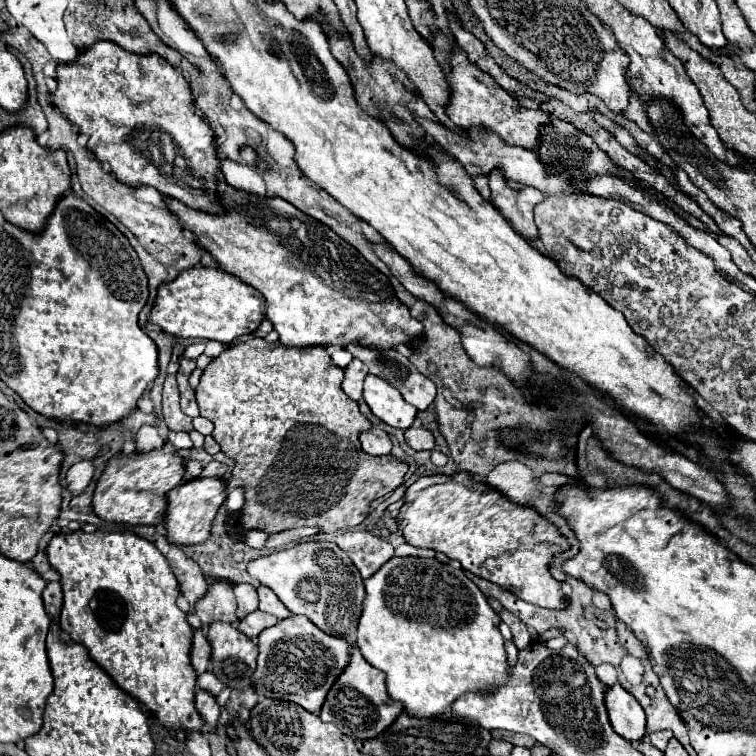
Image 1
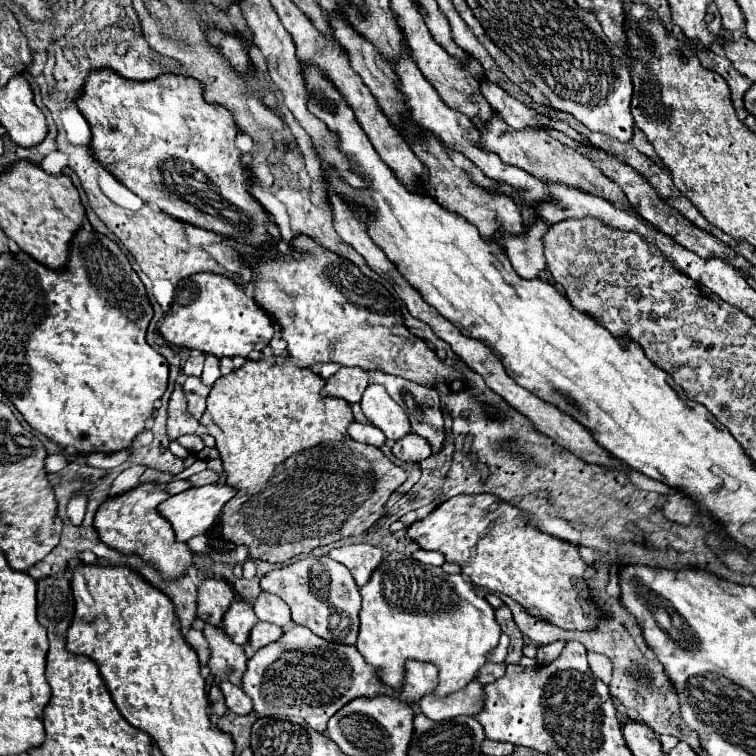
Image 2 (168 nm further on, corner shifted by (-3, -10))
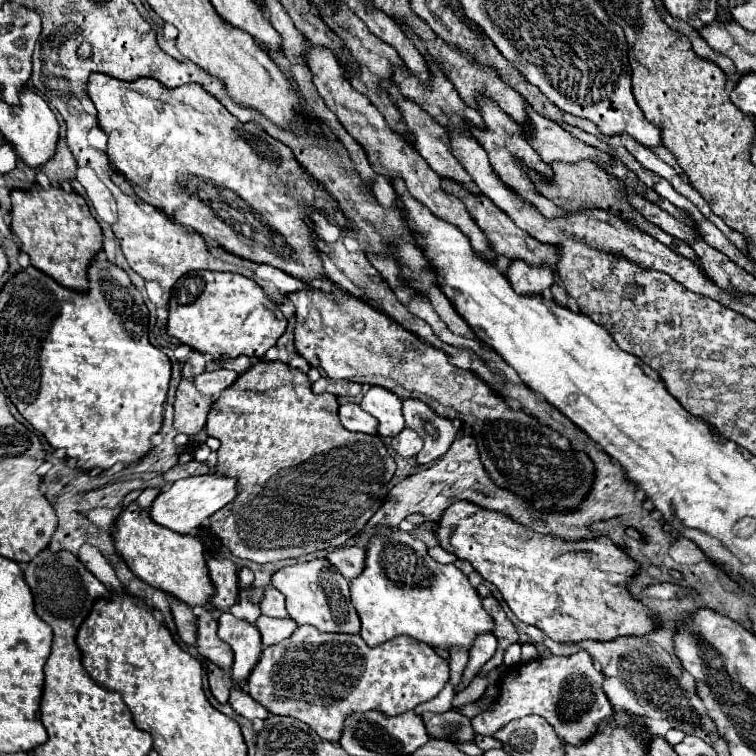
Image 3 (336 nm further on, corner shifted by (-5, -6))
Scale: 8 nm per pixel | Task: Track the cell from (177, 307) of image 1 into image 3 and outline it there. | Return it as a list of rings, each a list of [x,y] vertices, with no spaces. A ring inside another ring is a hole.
[[[196,270],[196,272],[184,274],[174,284],[170,304],[168,304],[168,334],[180,340],[182,344],[190,346],[192,350],[210,354],[214,360],[238,358],[242,354],[262,358],[268,352],[268,348],[272,348],[278,342],[278,338],[284,334],[286,324],[288,322],[280,312],[278,304],[252,278],[228,274],[228,272]]]

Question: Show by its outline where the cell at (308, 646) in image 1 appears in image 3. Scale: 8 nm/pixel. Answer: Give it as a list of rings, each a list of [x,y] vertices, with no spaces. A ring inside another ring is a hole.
[[[298,626],[292,638],[286,638],[280,644],[264,648],[262,660],[252,670],[246,690],[270,714],[296,718],[308,724],[320,738],[328,742],[338,742],[342,736],[342,724],[346,716],[366,710],[378,710],[388,716],[410,712],[418,704],[432,700],[448,682],[448,674],[450,668],[444,658],[440,658],[430,646],[406,634],[382,646],[370,648],[356,634],[324,634],[314,626]]]

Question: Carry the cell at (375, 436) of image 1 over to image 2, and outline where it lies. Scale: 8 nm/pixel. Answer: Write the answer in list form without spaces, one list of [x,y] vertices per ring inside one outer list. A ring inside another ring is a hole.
[[[354,422],[354,424],[348,428],[348,434],[350,434],[350,438],[354,438],[356,442],[370,444],[370,446],[376,446],[376,448],[382,448],[384,442],[386,442],[382,430],[378,430],[378,428],[372,426],[372,424]]]

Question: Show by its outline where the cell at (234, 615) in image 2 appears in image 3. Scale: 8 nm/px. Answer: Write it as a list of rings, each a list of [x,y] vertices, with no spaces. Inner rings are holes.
[[[224,612],[218,620],[218,636],[226,644],[230,644],[234,652],[234,664],[232,664],[232,682],[236,688],[246,690],[246,678],[250,678],[250,670],[258,664],[258,658],[262,658],[262,640],[258,634],[258,628],[234,618],[232,614]]]

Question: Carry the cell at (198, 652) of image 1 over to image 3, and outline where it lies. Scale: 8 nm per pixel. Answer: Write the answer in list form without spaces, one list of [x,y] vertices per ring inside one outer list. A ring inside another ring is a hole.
[[[172,600],[170,606],[172,606],[172,616],[174,616],[174,624],[176,624],[176,630],[178,630],[180,640],[184,644],[192,646],[196,642],[196,616],[180,600]]]

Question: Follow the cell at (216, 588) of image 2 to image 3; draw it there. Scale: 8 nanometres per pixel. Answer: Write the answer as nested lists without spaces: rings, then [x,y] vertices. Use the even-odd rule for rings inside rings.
[[[210,558],[208,560],[210,578],[214,582],[216,594],[212,596],[212,604],[218,612],[226,612],[230,606],[238,602],[238,568],[228,558]]]

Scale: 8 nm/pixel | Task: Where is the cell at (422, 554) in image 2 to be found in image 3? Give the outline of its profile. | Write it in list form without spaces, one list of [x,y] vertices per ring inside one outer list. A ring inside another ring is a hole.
[[[434,546],[430,548],[430,556],[436,560],[436,562],[442,562],[442,564],[448,564],[448,562],[456,562],[456,556],[448,550],[444,550],[442,546]]]

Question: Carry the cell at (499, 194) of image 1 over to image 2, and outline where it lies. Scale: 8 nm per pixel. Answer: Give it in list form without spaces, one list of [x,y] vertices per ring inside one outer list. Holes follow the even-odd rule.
[[[536,218],[532,226],[524,226],[524,234],[508,234],[502,238],[504,250],[522,278],[536,278],[546,268],[542,234],[548,228],[548,222]]]

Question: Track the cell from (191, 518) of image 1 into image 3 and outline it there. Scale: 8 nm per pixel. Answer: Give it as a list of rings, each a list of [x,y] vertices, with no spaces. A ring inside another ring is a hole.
[[[204,474],[204,476],[190,476],[172,482],[168,488],[164,488],[150,508],[150,518],[170,528],[178,534],[190,534],[194,528],[198,528],[206,518],[210,518],[214,512],[224,508],[230,500],[236,496],[236,480],[220,474]]]

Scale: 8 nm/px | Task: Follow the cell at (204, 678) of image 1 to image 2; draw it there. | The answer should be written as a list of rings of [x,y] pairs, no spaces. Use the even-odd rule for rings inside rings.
[[[220,682],[218,684],[224,698],[226,698],[226,706],[230,712],[234,714],[248,714],[252,712],[252,700],[244,694],[242,688],[234,686],[234,684],[228,684],[228,682]]]

